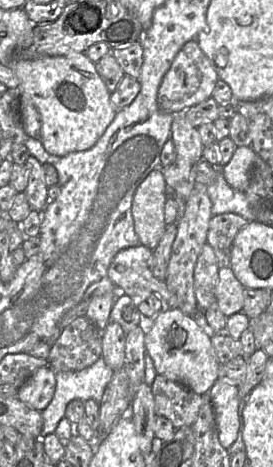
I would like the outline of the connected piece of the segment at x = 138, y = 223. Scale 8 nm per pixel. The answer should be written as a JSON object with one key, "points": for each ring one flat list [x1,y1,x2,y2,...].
{"points":[[154,169,137,187,132,215,139,242,154,250,159,244,165,229,164,206,167,189,163,171]]}

